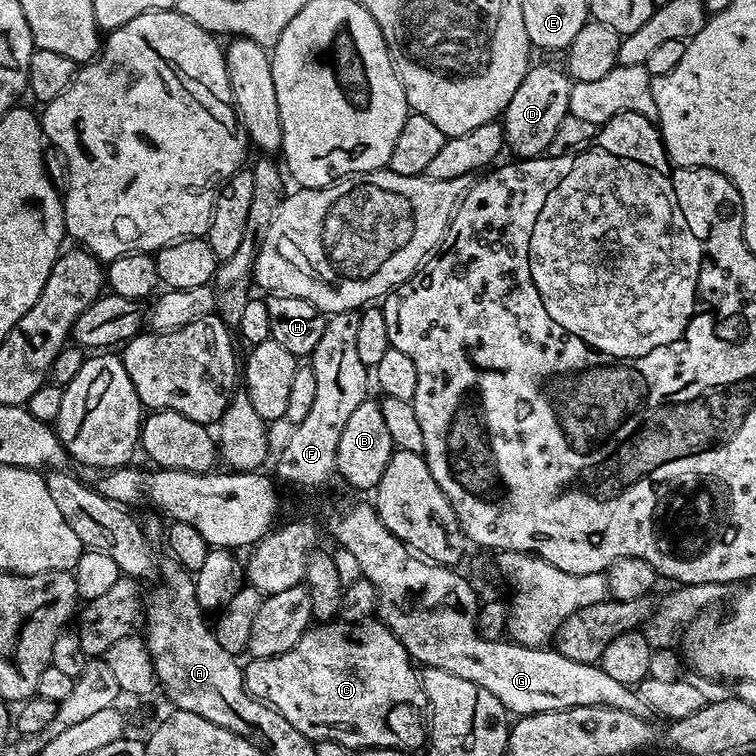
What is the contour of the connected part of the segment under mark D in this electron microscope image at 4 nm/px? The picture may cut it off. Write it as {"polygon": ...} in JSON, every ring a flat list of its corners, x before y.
{"polygon":[[536,63,529,67,518,90,514,90,514,98,510,98,502,113,504,142,507,151,513,152,513,157,535,160,537,156,547,153,550,142,554,142,554,133,557,132,562,118,569,115,573,85,563,67,555,68,552,64]]}

